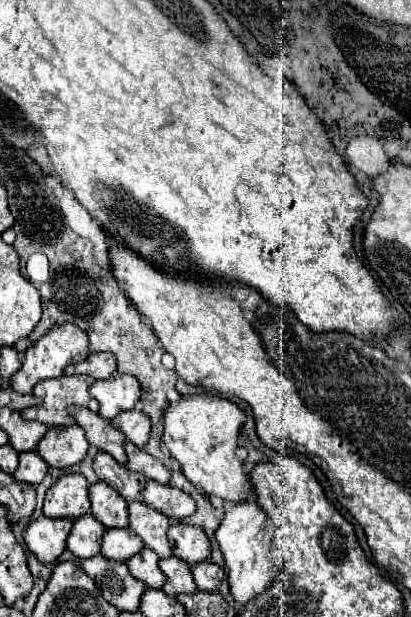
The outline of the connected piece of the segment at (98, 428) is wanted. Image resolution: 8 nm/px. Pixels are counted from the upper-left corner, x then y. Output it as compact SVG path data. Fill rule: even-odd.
M81 408L75 414L75 420L85 430L85 436L87 436L91 446L99 448L101 452L111 454L121 464L127 464L127 454L123 448L125 436L117 428L113 428L113 424L109 420L101 418L99 414L95 414L87 408Z

